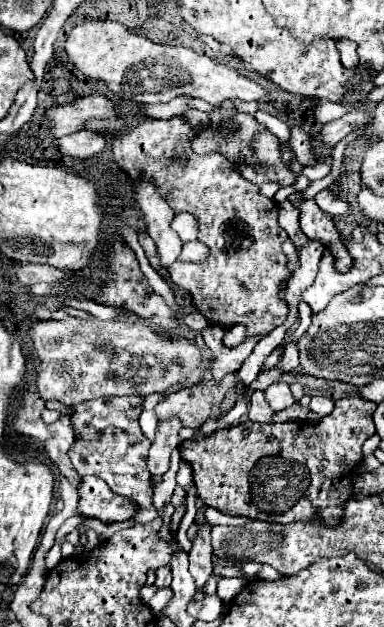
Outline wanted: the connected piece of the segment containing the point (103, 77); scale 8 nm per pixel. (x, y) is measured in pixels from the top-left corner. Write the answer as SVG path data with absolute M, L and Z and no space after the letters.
M86 21L74 27L64 41L64 51L74 67L88 79L104 81L108 89L120 97L130 99L138 95L138 103L170 103L174 97L192 95L218 105L226 99L258 101L268 95L258 83L242 77L238 71L216 63L206 55L198 55L186 47L166 47L152 43L144 35L130 31L128 27L114 21Z

